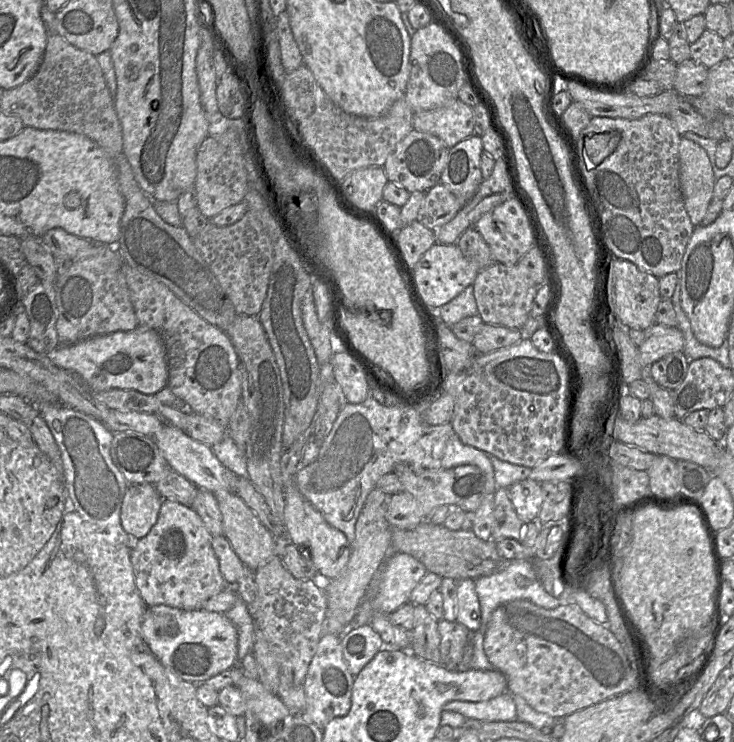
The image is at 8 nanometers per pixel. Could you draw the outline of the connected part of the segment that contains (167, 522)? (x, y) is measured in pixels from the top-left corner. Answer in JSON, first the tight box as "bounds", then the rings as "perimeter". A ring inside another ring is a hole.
{"bounds":[131,499,229,610],"perimeter":[[[163,499],[159,516],[149,533],[136,541],[131,562],[136,587],[147,606],[168,605],[195,610],[229,587],[212,547],[213,535],[190,506]]]}

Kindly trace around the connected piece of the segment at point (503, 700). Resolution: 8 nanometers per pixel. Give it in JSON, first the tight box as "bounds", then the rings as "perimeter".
{"bounds":[444,691,517,722],"perimeter":[[[508,691],[482,702],[450,701],[444,705],[444,710],[462,714],[466,720],[500,722],[517,719],[517,707],[513,695]]]}

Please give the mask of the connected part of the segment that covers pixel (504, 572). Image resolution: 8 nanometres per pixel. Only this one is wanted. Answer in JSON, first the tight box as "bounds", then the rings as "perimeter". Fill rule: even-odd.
{"bounds":[471,560,562,670],"perimeter":[[[510,560],[510,562],[504,563],[499,571],[478,577],[474,582],[481,609],[481,626],[471,634],[473,644],[471,669],[485,670],[485,666],[487,666],[483,648],[484,635],[493,612],[500,605],[514,600],[529,600],[542,608],[554,609],[562,604],[561,599],[553,597],[545,591],[538,579],[532,560]]]}

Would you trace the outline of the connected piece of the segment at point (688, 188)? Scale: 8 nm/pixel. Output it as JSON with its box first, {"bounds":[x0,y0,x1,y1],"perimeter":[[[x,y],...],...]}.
{"bounds":[679,136,716,226],"perimeter":[[[682,136],[679,143],[679,181],[686,211],[692,224],[699,226],[713,199],[716,179],[706,151]]]}

